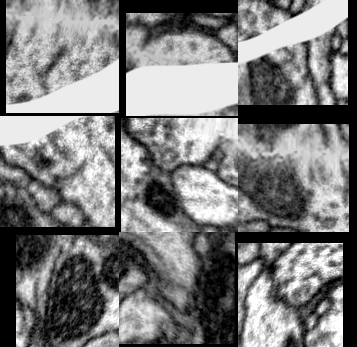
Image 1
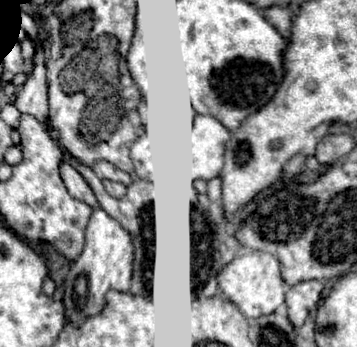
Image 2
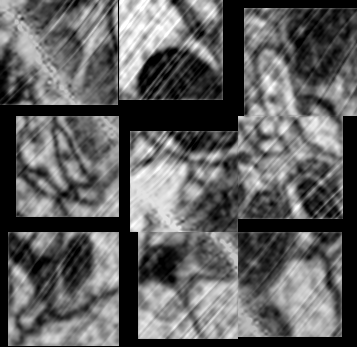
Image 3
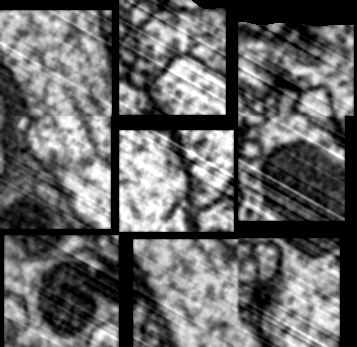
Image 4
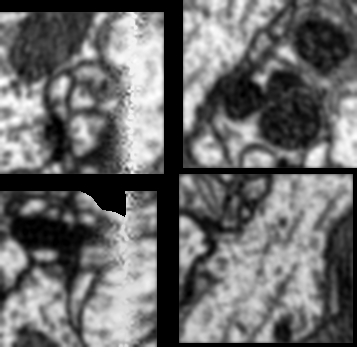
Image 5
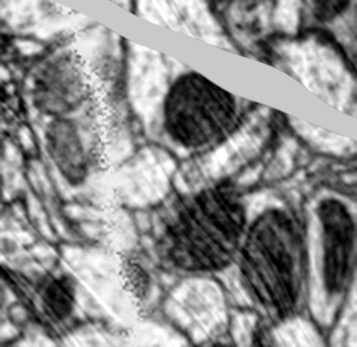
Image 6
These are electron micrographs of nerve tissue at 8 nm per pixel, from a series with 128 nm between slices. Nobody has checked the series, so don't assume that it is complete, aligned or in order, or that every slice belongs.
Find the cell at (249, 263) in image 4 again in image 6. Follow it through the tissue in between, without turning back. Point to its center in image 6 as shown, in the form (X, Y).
(87, 230)

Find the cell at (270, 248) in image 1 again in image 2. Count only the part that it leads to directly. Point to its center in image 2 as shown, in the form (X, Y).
(74, 181)

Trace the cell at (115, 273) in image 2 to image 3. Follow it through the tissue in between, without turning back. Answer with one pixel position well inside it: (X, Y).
(97, 255)

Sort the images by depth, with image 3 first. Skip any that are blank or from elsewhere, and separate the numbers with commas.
3, 6, 2, 1, 5, 4

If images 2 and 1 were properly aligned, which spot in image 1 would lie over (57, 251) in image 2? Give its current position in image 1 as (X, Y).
(316, 282)

